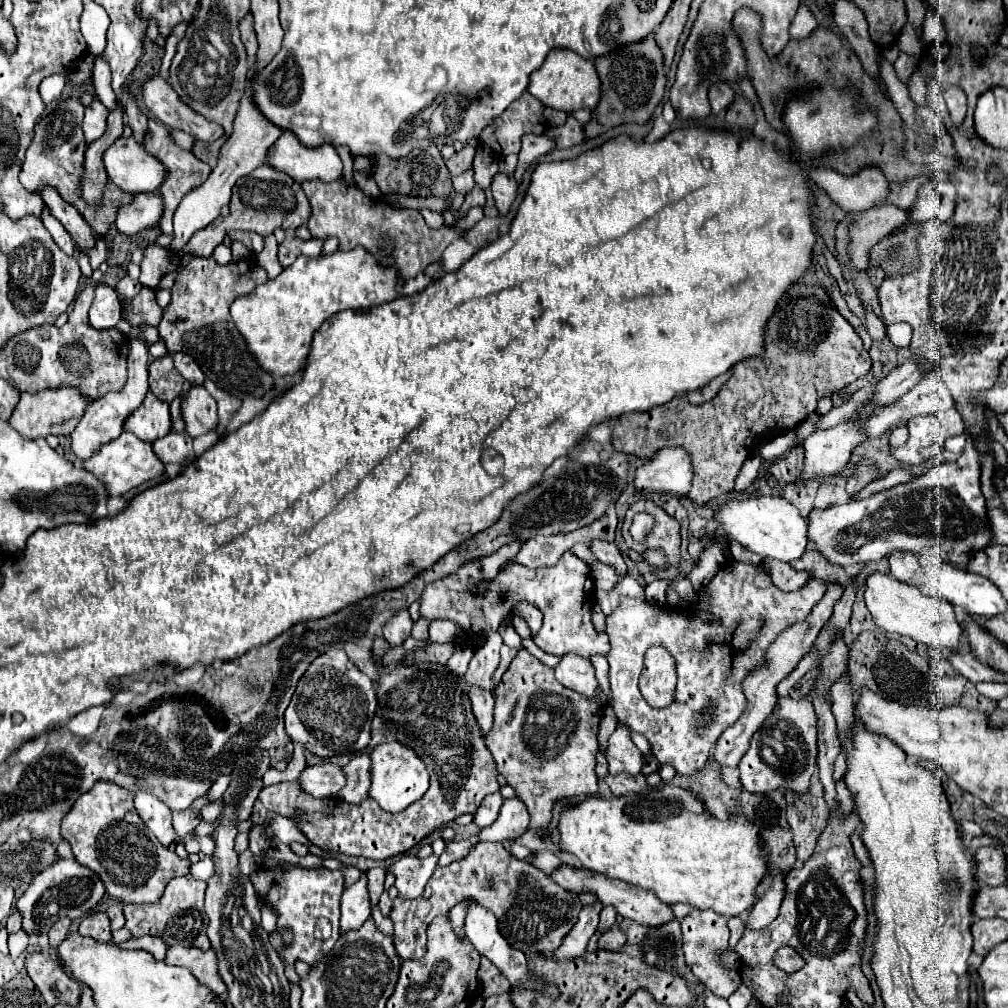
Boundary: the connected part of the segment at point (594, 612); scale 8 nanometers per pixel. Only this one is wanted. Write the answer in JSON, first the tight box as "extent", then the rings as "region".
{"extent":[591,604,605,632],"region":[[[593,604],[591,608],[591,622],[595,626],[595,632],[605,632],[605,614],[601,612],[599,604]]]}

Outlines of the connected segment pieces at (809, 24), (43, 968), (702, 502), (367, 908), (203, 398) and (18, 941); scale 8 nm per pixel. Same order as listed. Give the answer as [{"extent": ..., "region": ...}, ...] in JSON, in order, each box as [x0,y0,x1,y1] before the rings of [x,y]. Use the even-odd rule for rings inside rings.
[{"extent":[789,6,817,40],"region":[[[801,6],[801,8],[797,10],[795,20],[791,22],[789,34],[791,34],[793,40],[805,40],[805,38],[809,38],[809,34],[811,34],[815,28],[817,28],[817,22],[815,22],[813,14],[811,14],[805,6]]]},{"extent":[25,952,79,1006],"region":[[[33,952],[25,958],[25,970],[43,994],[47,1006],[55,1006],[57,1002],[69,1002],[71,1006],[79,1004],[79,984],[69,978],[53,958],[45,956],[43,952]]]},{"extent":[611,282,871,506],"region":[[[797,282],[797,284],[791,284],[791,286],[789,286],[787,294],[783,296],[783,300],[779,302],[775,314],[769,318],[769,322],[767,322],[767,326],[765,326],[765,338],[763,338],[763,342],[765,342],[765,344],[763,344],[765,352],[763,352],[761,356],[755,356],[755,358],[747,358],[747,360],[743,360],[743,362],[737,362],[737,364],[733,366],[733,376],[727,380],[727,384],[721,386],[721,390],[717,392],[717,396],[715,396],[713,400],[709,400],[709,402],[705,402],[705,404],[701,404],[701,406],[693,406],[693,404],[689,404],[687,400],[683,400],[683,396],[677,396],[677,398],[673,398],[671,402],[667,402],[667,404],[663,404],[663,406],[655,406],[655,408],[651,408],[651,410],[647,410],[647,412],[631,412],[631,414],[619,416],[619,420],[617,420],[617,424],[613,426],[613,432],[611,432],[611,444],[613,444],[613,448],[615,448],[617,452],[625,452],[625,454],[631,454],[631,456],[637,456],[637,458],[649,458],[649,460],[651,460],[659,450],[663,450],[663,448],[683,448],[683,450],[687,450],[687,454],[691,456],[691,464],[693,464],[693,486],[691,486],[691,490],[685,494],[685,498],[689,498],[689,500],[695,502],[697,506],[707,506],[711,500],[719,498],[721,494],[727,494],[727,492],[733,488],[735,478],[737,478],[737,472],[741,470],[745,460],[749,458],[749,450],[755,450],[757,446],[761,446],[763,440],[769,440],[771,436],[775,436],[775,432],[787,432],[787,430],[797,428],[799,422],[803,422],[809,414],[815,412],[819,398],[831,396],[831,394],[835,394],[837,390],[841,390],[841,388],[849,386],[851,382],[855,382],[857,378],[863,378],[863,376],[869,372],[869,368],[871,368],[871,358],[869,358],[867,350],[863,348],[863,342],[861,342],[859,334],[857,334],[857,332],[853,330],[853,326],[835,310],[835,306],[833,306],[833,302],[831,302],[827,290],[825,290],[825,288],[819,288],[819,286],[807,286],[807,284],[803,284],[803,282]]]},{"extent":[341,876,371,932],"region":[[[367,876],[347,886],[341,894],[341,932],[357,930],[371,916],[371,902],[367,892]]]},{"extent":[183,386,219,438],"region":[[[191,386],[183,396],[183,420],[191,438],[215,430],[219,422],[217,404],[203,386]]]},{"extent":[9,928,29,960],"region":[[[23,928],[15,934],[9,934],[9,956],[15,960],[27,948],[27,942],[29,942],[29,936],[25,934]]]}]

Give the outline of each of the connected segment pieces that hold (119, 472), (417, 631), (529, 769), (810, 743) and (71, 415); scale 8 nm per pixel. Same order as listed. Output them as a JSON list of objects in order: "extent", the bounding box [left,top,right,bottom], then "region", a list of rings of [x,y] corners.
[{"extent":[83,432,165,496],"region":[[[123,432],[117,440],[101,446],[101,450],[93,458],[89,458],[83,464],[83,468],[89,470],[91,474],[95,474],[97,478],[101,478],[105,482],[109,496],[121,496],[121,494],[129,492],[129,490],[141,486],[143,482],[155,480],[155,478],[165,474],[165,464],[155,456],[151,444],[139,440],[131,432]]]},{"extent":[411,618,429,640],"region":[[[419,618],[419,620],[413,624],[411,636],[417,638],[417,640],[427,640],[427,638],[429,638],[427,630],[429,630],[429,620],[427,620],[427,618]]]},{"extent":[485,650,605,836],"region":[[[519,650],[503,674],[495,690],[493,728],[485,734],[485,742],[497,762],[497,772],[505,776],[507,784],[515,788],[517,796],[525,802],[531,814],[529,830],[533,830],[535,836],[549,836],[547,828],[557,800],[597,792],[595,754],[605,704],[603,694],[601,700],[587,700],[561,686],[553,678],[553,670],[527,650]]]},{"extent":[739,698,817,794],"region":[[[779,698],[773,712],[765,718],[763,726],[753,734],[751,746],[739,762],[741,784],[753,794],[765,794],[771,790],[807,792],[809,780],[817,770],[817,716],[811,702],[805,698]]]},{"extent":[9,386,91,438],"region":[[[61,386],[61,388],[47,388],[37,394],[21,394],[21,400],[17,408],[13,410],[13,416],[9,424],[25,438],[45,438],[49,434],[55,436],[69,436],[79,418],[83,416],[83,410],[89,406],[91,398],[87,394],[81,394],[79,388],[75,386]]]}]

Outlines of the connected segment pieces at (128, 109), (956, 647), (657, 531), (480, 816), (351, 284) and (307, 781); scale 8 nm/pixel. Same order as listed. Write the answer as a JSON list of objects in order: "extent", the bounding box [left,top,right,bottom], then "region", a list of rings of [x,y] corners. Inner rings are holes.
[{"extent":[125,96,147,142],"region":[[[135,96],[127,98],[127,102],[125,102],[125,116],[127,116],[127,124],[133,130],[133,138],[137,142],[143,142],[145,130],[147,130],[147,116],[139,110],[139,106],[135,102]]]},{"extent":[865,572,965,656],"region":[[[875,572],[867,578],[865,604],[867,604],[867,610],[871,612],[873,622],[879,628],[883,628],[885,632],[895,632],[895,634],[907,636],[919,644],[933,646],[943,656],[949,656],[963,648],[965,636],[963,636],[961,624],[955,620],[953,606],[943,598],[923,594],[917,586],[903,584],[895,578],[891,578],[889,574]]]},{"extent":[621,500,681,574],"region":[[[637,500],[635,504],[629,506],[627,514],[625,514],[625,520],[623,520],[623,526],[621,526],[621,534],[625,538],[625,544],[635,550],[639,556],[643,556],[647,550],[663,550],[665,552],[665,564],[659,568],[659,566],[651,566],[651,572],[657,574],[661,570],[667,570],[667,568],[679,568],[679,562],[681,562],[681,554],[679,554],[679,546],[681,546],[681,538],[679,538],[679,522],[669,516],[663,508],[659,508],[657,504],[653,504],[651,500]],[[637,512],[647,512],[655,518],[655,528],[647,534],[647,538],[643,542],[637,542],[631,538],[629,534],[629,526],[631,526],[631,520]]]},{"extent":[473,794,501,828],"region":[[[489,794],[483,804],[479,806],[479,810],[473,814],[473,822],[479,826],[479,828],[485,828],[485,826],[491,826],[495,822],[495,818],[499,816],[499,808],[501,808],[501,794]]]},{"extent":[231,250,399,376],"region":[[[337,250],[317,258],[299,256],[275,280],[267,280],[251,294],[231,304],[231,316],[257,362],[273,376],[297,374],[305,370],[313,334],[333,314],[347,308],[373,308],[399,298],[399,274],[391,266],[383,268],[367,250]]]},{"extent":[299,764,345,798],"region":[[[315,764],[307,766],[299,776],[299,788],[313,798],[327,798],[335,796],[345,786],[345,774],[335,764]]]}]

